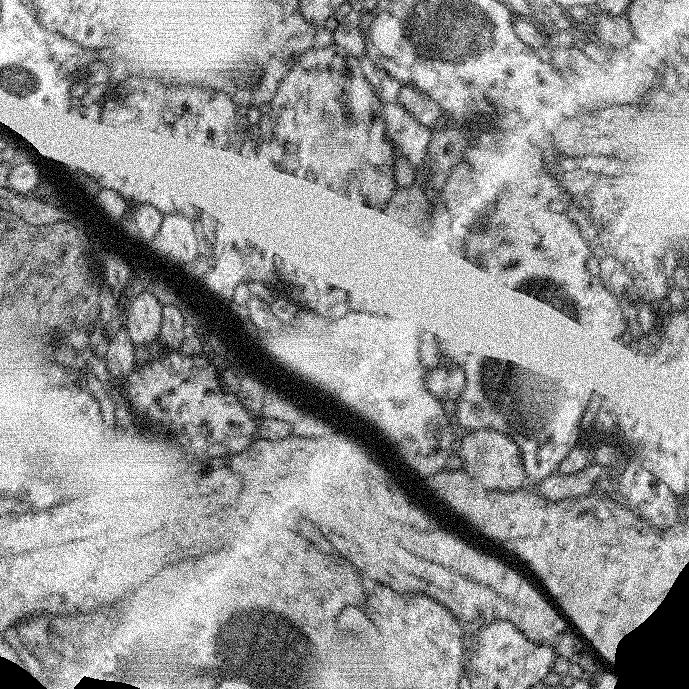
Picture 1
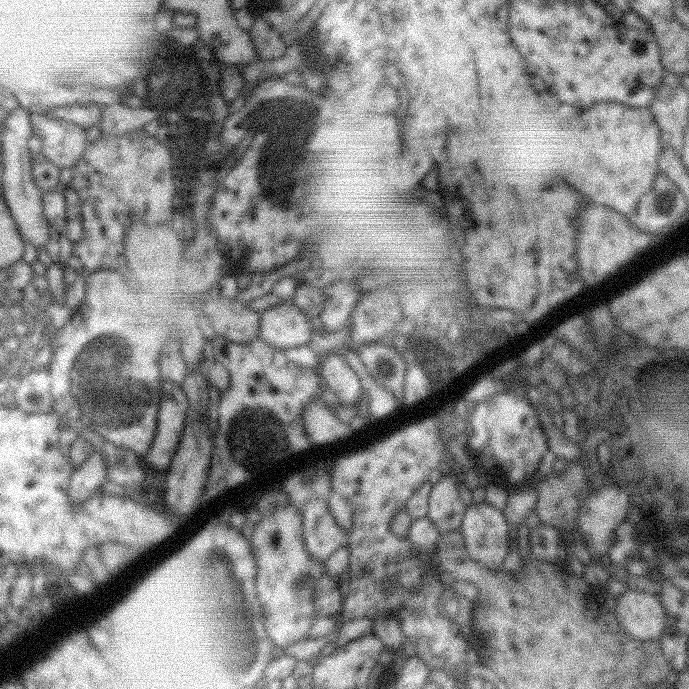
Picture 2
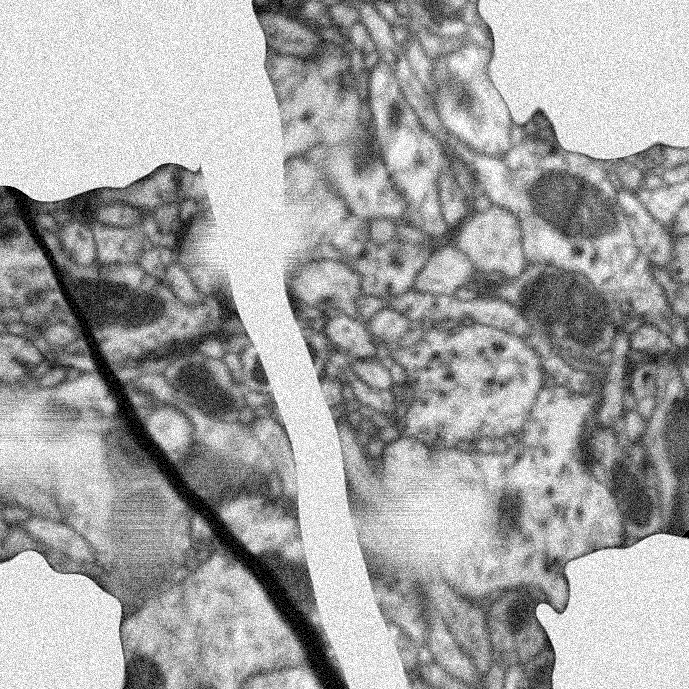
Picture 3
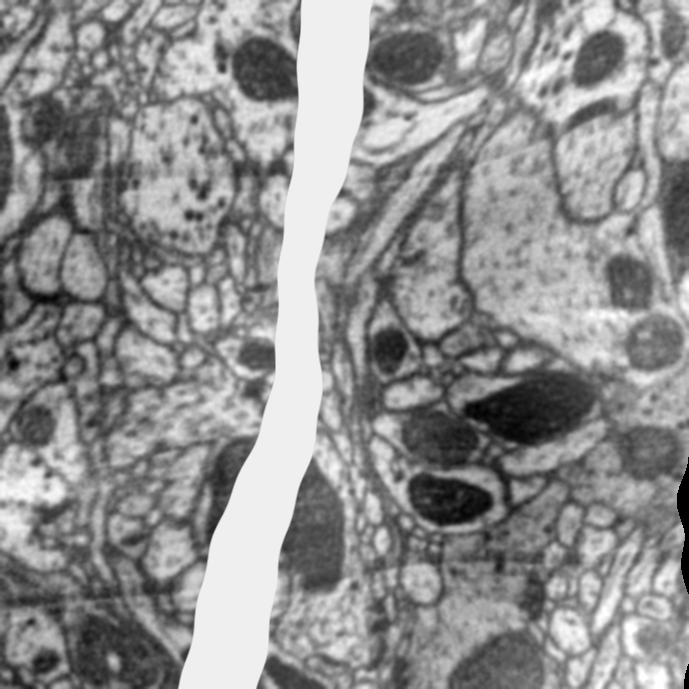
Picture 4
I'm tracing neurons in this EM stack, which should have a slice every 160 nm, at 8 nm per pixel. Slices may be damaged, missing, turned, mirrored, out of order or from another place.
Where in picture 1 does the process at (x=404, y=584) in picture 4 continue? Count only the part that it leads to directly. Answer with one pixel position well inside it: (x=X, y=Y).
(x=142, y=323)

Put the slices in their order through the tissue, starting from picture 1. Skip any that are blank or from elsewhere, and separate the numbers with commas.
1, 2, 3, 4

